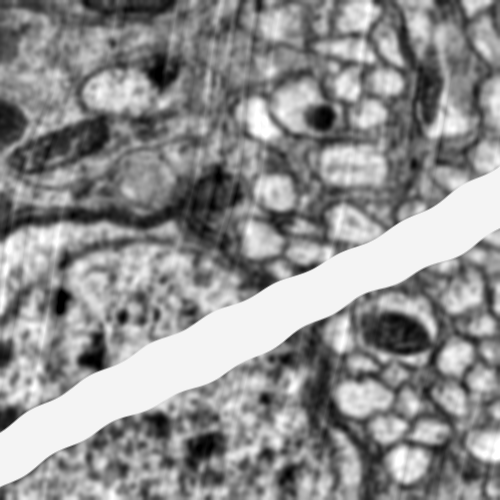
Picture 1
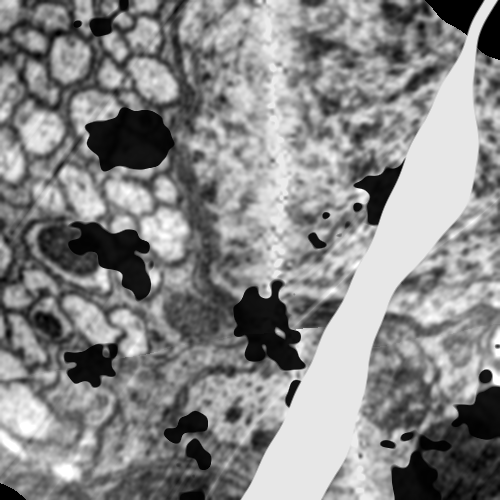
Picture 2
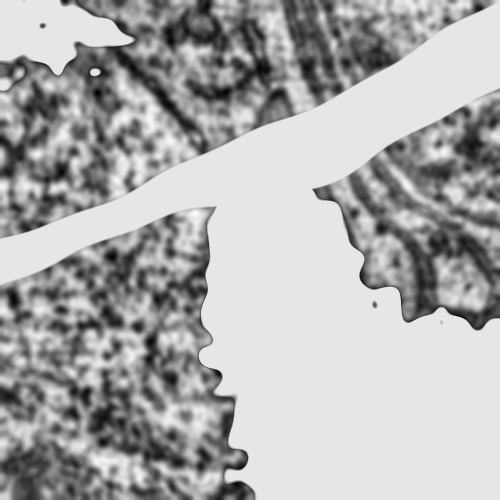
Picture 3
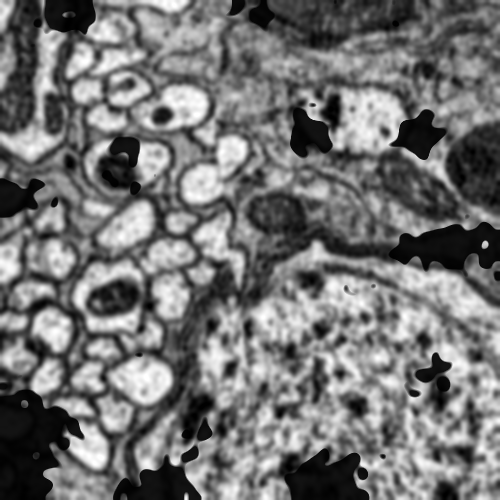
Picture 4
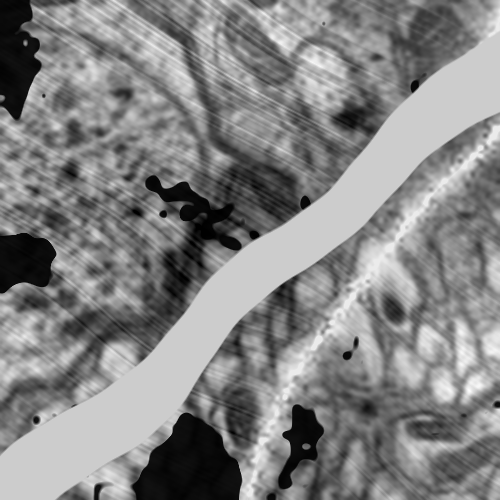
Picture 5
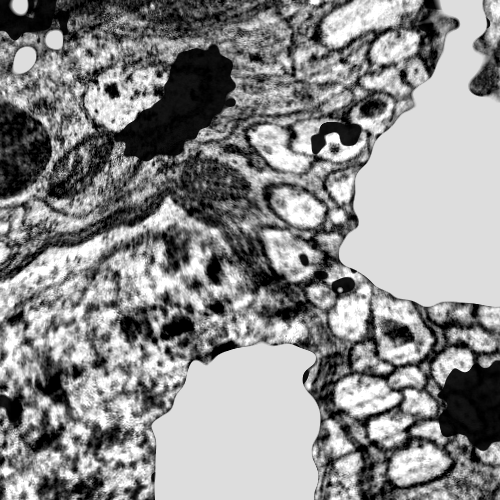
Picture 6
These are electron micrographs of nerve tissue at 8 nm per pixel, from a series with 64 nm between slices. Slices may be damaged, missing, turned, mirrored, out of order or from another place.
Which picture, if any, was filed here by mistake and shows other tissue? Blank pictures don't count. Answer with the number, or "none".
3

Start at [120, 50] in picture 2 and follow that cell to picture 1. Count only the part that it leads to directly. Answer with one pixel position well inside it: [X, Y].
[410, 407]

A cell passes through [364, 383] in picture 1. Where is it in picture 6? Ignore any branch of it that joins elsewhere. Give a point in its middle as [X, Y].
[363, 396]

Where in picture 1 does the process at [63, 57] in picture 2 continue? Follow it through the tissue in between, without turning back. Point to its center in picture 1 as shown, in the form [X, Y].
[457, 357]

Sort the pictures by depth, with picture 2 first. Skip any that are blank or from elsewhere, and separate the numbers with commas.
2, 6, 4, 5, 1

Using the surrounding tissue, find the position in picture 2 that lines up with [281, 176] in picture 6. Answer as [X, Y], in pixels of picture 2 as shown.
[142, 313]

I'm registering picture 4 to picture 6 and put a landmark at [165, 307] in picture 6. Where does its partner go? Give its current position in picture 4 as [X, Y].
[330, 319]

